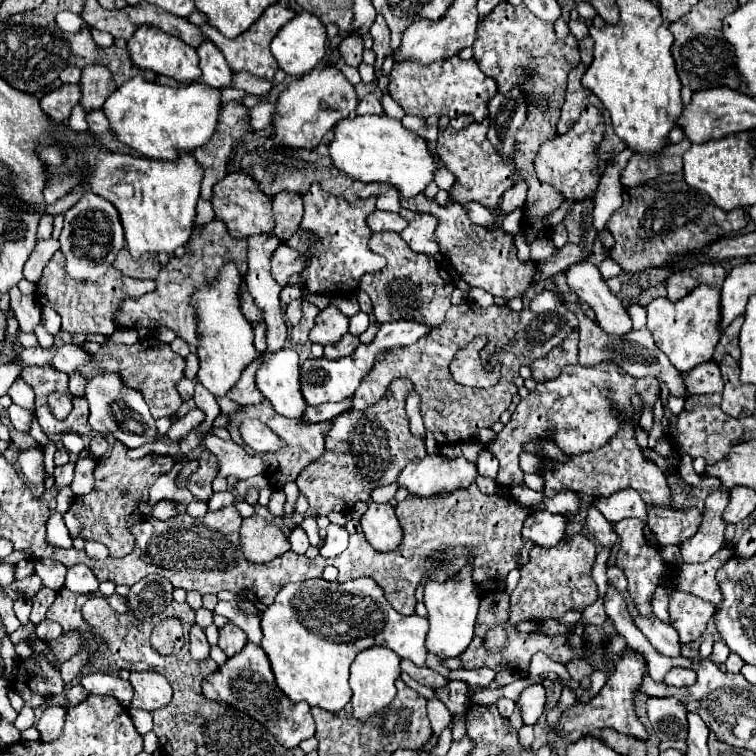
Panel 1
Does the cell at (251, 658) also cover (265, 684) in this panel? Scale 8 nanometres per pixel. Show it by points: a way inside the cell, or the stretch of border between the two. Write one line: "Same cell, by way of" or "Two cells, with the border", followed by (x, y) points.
Same cell, by way of (262, 668)

